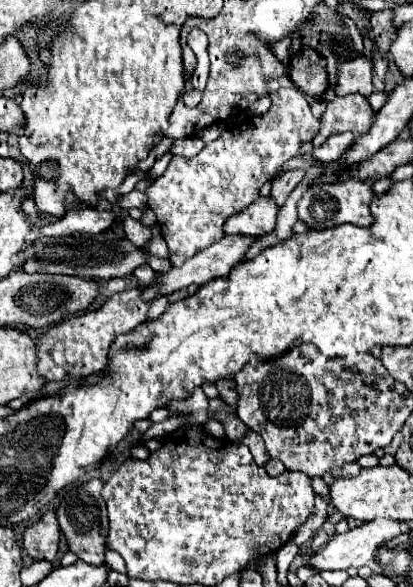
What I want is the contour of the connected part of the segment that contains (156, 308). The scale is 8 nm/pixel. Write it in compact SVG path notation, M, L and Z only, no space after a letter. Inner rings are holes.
M164 296L156 298L156 300L150 304L150 314L146 314L146 322L152 322L154 318L158 318L158 316L166 310L166 306L168 306L168 300L166 300Z

